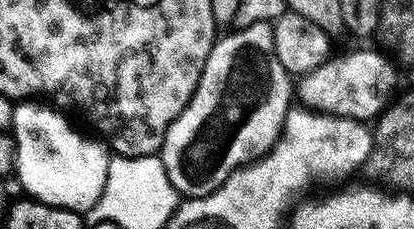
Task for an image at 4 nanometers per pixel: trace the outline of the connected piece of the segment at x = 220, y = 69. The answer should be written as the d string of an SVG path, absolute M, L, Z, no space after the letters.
M210 52L188 106L184 106L182 113L172 122L160 149L160 157L171 186L186 198L212 194L247 161L261 160L274 147L282 134L286 113L291 108L292 76L284 70L284 66L280 66L278 60L250 60L246 52Z

